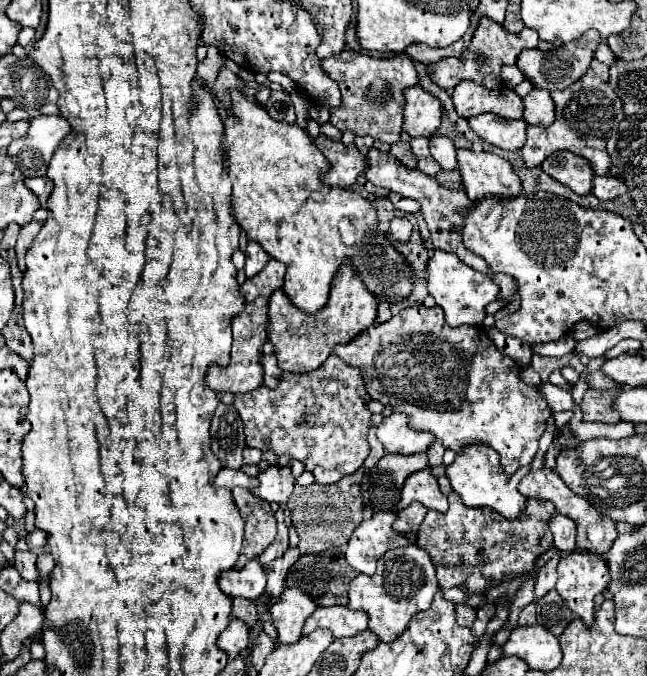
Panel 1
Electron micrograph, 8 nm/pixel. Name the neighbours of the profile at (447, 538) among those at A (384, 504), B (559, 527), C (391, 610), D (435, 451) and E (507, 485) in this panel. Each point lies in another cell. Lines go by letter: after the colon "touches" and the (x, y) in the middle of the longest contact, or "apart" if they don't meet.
A: apart
B: touches (550, 529)
C: touches (432, 563)
D: apart
E: touches (489, 507)

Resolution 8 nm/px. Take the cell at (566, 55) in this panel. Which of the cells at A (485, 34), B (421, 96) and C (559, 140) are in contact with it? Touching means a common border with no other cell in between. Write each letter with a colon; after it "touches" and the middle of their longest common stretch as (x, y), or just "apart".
A: touches (523, 51)
B: apart
C: touches (580, 78)

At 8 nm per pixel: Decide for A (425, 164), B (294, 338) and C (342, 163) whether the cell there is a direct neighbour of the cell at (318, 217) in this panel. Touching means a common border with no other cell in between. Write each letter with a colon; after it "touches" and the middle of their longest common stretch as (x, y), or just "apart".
A: apart
B: touches (330, 288)
C: touches (327, 168)

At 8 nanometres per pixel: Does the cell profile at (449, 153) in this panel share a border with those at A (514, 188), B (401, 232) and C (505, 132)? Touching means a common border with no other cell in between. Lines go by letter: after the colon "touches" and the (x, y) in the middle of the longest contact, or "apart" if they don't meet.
A: touches (456, 158)
B: apart
C: apart

